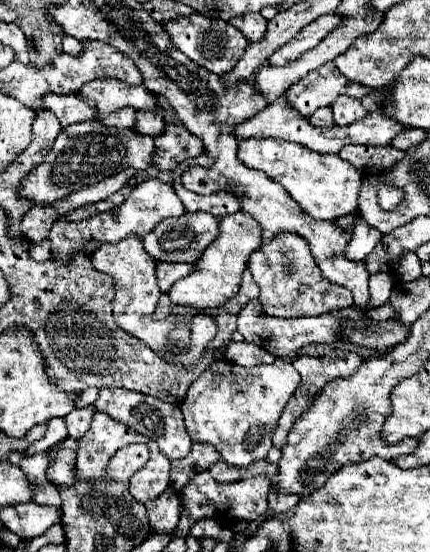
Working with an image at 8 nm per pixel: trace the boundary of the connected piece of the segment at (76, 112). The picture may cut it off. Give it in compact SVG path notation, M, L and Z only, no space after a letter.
M48 94L42 102L42 108L52 110L62 126L100 118L98 108L94 108L94 104L82 100L80 94Z

